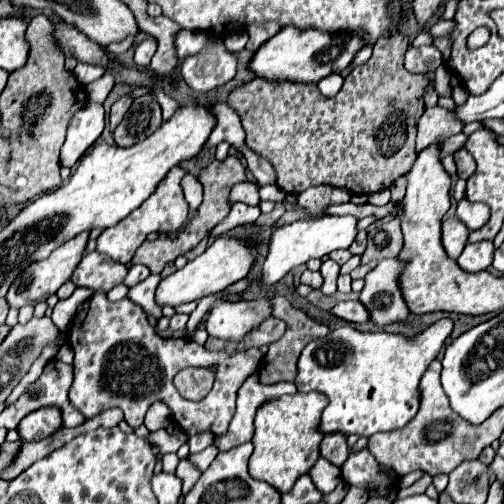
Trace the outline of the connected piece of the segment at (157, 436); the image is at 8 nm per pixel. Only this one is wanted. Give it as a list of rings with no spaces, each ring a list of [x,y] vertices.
[[[158,430],[158,432],[152,432],[150,434],[150,444],[156,444],[160,448],[160,454],[166,454],[166,452],[178,452],[178,448],[182,446],[180,438],[168,434],[166,430]]]

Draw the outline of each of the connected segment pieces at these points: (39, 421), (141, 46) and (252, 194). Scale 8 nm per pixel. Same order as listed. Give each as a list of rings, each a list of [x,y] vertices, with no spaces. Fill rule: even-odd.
[[[46,406],[30,412],[24,416],[18,424],[18,434],[22,440],[32,442],[32,440],[42,440],[50,434],[54,434],[62,426],[62,414],[60,408],[56,406]]]
[[[142,38],[136,46],[136,52],[134,52],[135,66],[149,67],[154,52],[156,52],[156,40],[154,38]]]
[[[240,182],[232,188],[232,202],[246,202],[246,204],[258,204],[258,184],[254,182]]]

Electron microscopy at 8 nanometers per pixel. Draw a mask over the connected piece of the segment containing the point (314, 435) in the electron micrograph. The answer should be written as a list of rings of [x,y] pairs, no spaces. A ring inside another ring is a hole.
[[[296,392],[292,396],[280,396],[266,400],[256,412],[256,432],[252,438],[254,454],[250,456],[250,476],[264,480],[278,488],[282,494],[288,492],[298,476],[306,474],[320,458],[320,416],[326,408],[328,398],[320,392]]]

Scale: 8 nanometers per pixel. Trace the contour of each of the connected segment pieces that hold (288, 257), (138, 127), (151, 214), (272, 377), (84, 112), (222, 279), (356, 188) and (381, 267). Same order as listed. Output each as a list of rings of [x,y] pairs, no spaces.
[[[318,216],[308,220],[296,220],[292,224],[274,228],[272,238],[268,242],[268,256],[264,260],[264,270],[260,282],[264,286],[276,284],[280,278],[284,278],[292,268],[306,264],[312,258],[322,258],[330,254],[332,250],[348,248],[352,240],[356,238],[356,222],[354,216]]]
[[[144,94],[136,98],[126,112],[120,126],[114,130],[114,140],[118,146],[130,146],[138,140],[144,140],[162,124],[160,104],[156,102],[154,94]]]
[[[174,166],[166,176],[164,180],[158,184],[158,188],[152,192],[152,196],[148,200],[142,202],[142,208],[138,208],[138,212],[134,212],[134,216],[126,216],[126,220],[122,220],[122,224],[116,224],[114,228],[106,228],[98,240],[96,240],[96,250],[100,254],[106,254],[110,256],[112,260],[116,262],[122,262],[122,264],[128,264],[136,252],[136,248],[148,238],[148,234],[152,232],[162,232],[162,234],[168,234],[168,232],[176,232],[182,228],[182,224],[186,222],[188,218],[188,204],[184,200],[184,192],[182,192],[182,178],[186,176],[188,172],[180,166]]]
[[[276,296],[272,300],[272,306],[274,306],[274,316],[284,320],[288,324],[284,336],[280,340],[276,340],[274,344],[270,344],[260,368],[258,368],[258,374],[260,374],[260,380],[264,384],[274,384],[274,382],[280,382],[280,380],[286,380],[286,382],[294,382],[296,380],[296,374],[298,374],[298,356],[302,352],[302,348],[306,344],[310,344],[312,340],[318,340],[322,336],[326,336],[330,332],[328,326],[312,320],[310,316],[306,316],[302,310],[294,308],[284,296]]]
[[[86,104],[86,108],[76,112],[68,124],[66,142],[60,152],[60,164],[72,168],[98,140],[104,130],[104,122],[106,118],[102,104]]]
[[[218,236],[208,248],[204,254],[196,256],[194,260],[190,260],[184,268],[172,272],[170,276],[162,278],[158,288],[156,288],[156,294],[154,294],[154,300],[158,306],[180,306],[184,302],[192,302],[192,300],[200,300],[208,294],[216,294],[220,290],[224,290],[226,286],[242,280],[250,266],[254,264],[254,244],[258,242],[258,236],[252,236],[248,240],[236,240],[236,238],[226,238],[226,236]]]
[[[400,32],[390,40],[378,40],[372,58],[352,68],[342,90],[332,98],[322,96],[316,84],[270,84],[256,78],[228,94],[228,106],[238,112],[246,130],[246,146],[274,166],[278,186],[284,192],[298,194],[310,186],[334,184],[348,188],[352,194],[374,194],[410,172],[416,162],[416,124],[424,112],[424,92],[430,78],[404,68],[408,46],[410,40]]]
[[[396,256],[380,260],[378,266],[364,278],[366,284],[360,292],[360,300],[366,304],[372,320],[378,326],[402,322],[408,316],[408,306],[400,288],[402,272],[404,262],[400,256]]]

